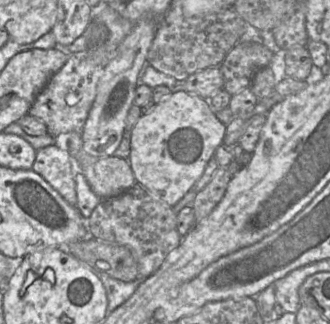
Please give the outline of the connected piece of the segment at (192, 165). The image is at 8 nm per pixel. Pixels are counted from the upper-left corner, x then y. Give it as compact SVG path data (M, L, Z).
M184 89L171 92L149 114L142 114L131 132L128 161L136 183L173 207L201 177L225 133L226 125L216 117L208 99Z

